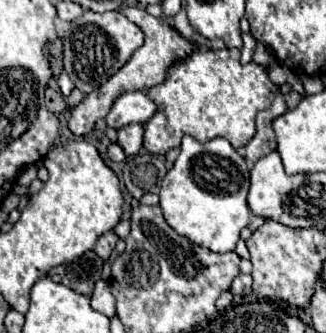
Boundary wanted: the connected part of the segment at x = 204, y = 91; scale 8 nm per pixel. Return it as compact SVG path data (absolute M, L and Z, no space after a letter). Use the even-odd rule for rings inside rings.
M211 49L211 51L195 51L185 59L175 61L167 69L167 77L163 83L153 85L147 91L147 97L157 105L157 113L145 123L145 139L143 147L153 155L165 155L169 149L181 145L183 135L191 135L197 141L205 143L215 137L227 139L235 149L247 145L247 141L255 135L255 115L261 109L271 107L275 99L275 83L269 79L267 69L257 63L239 63L239 49Z

